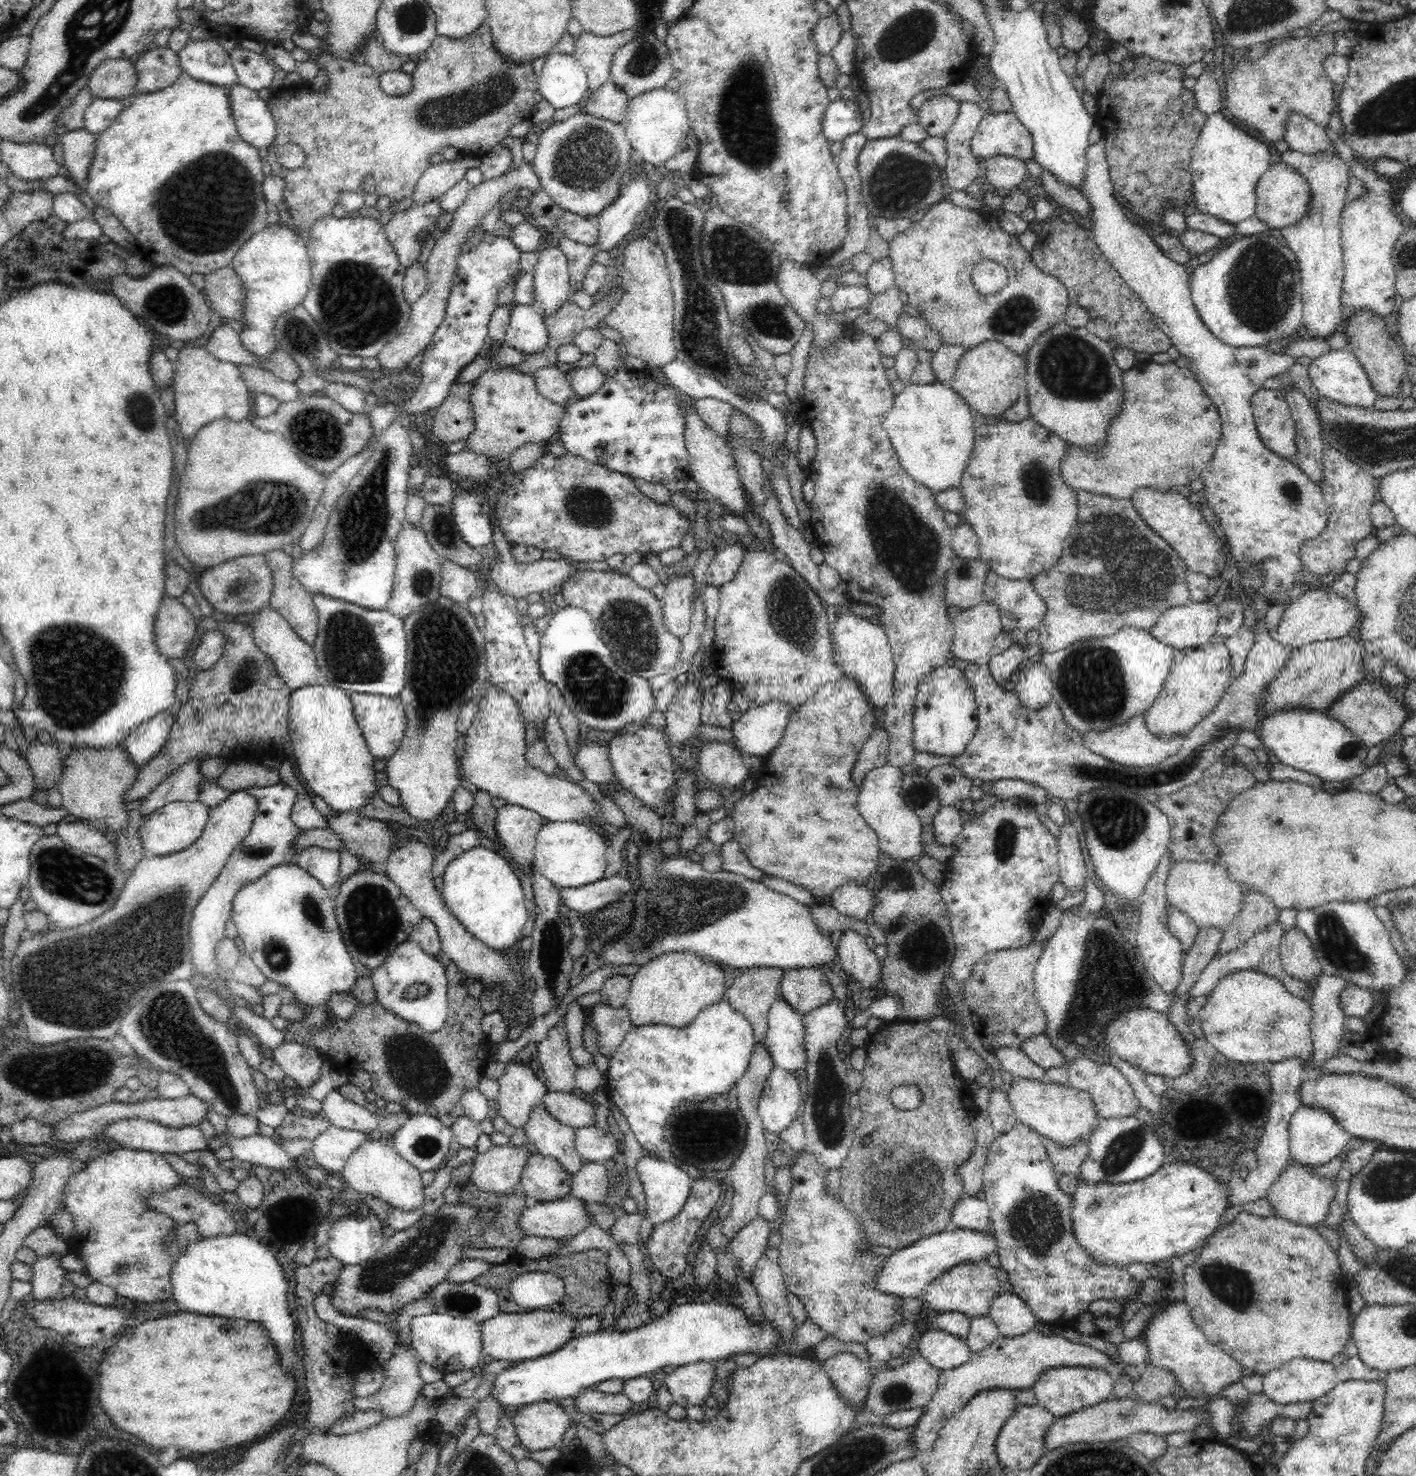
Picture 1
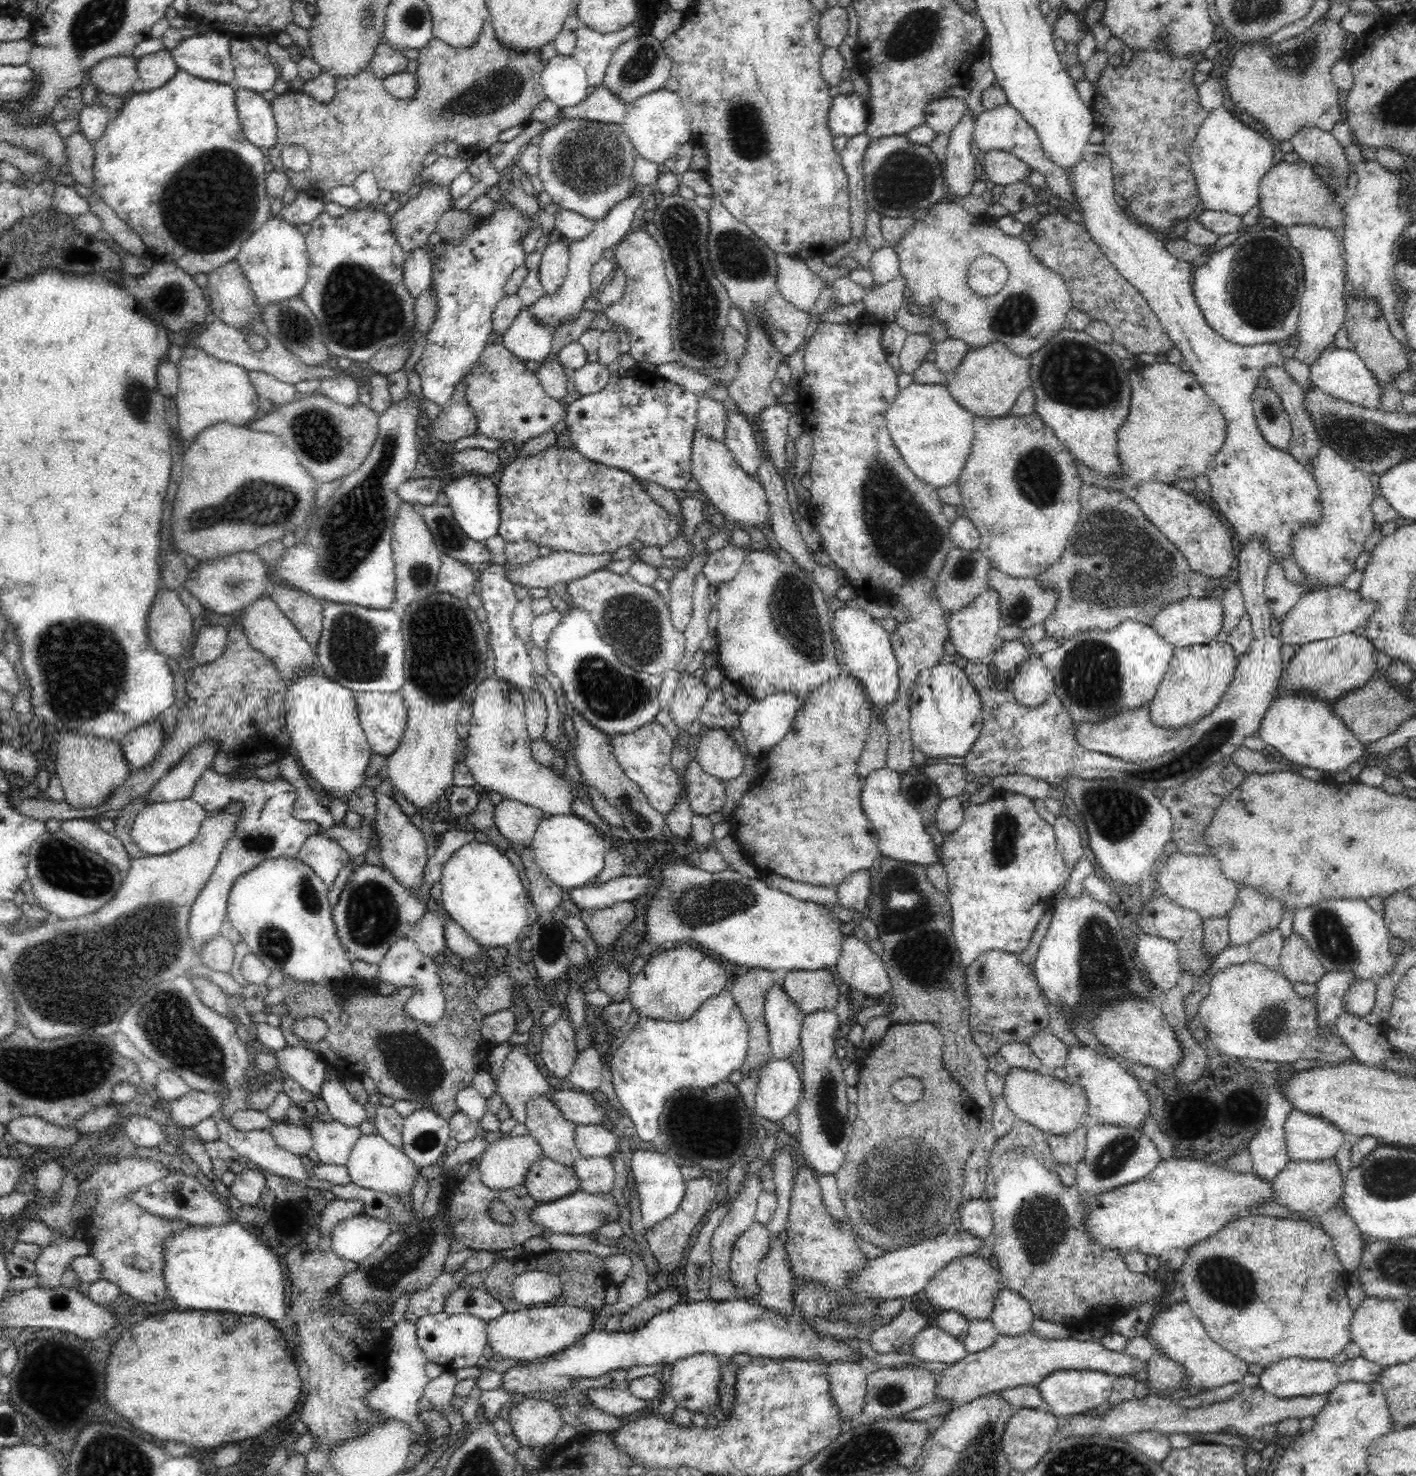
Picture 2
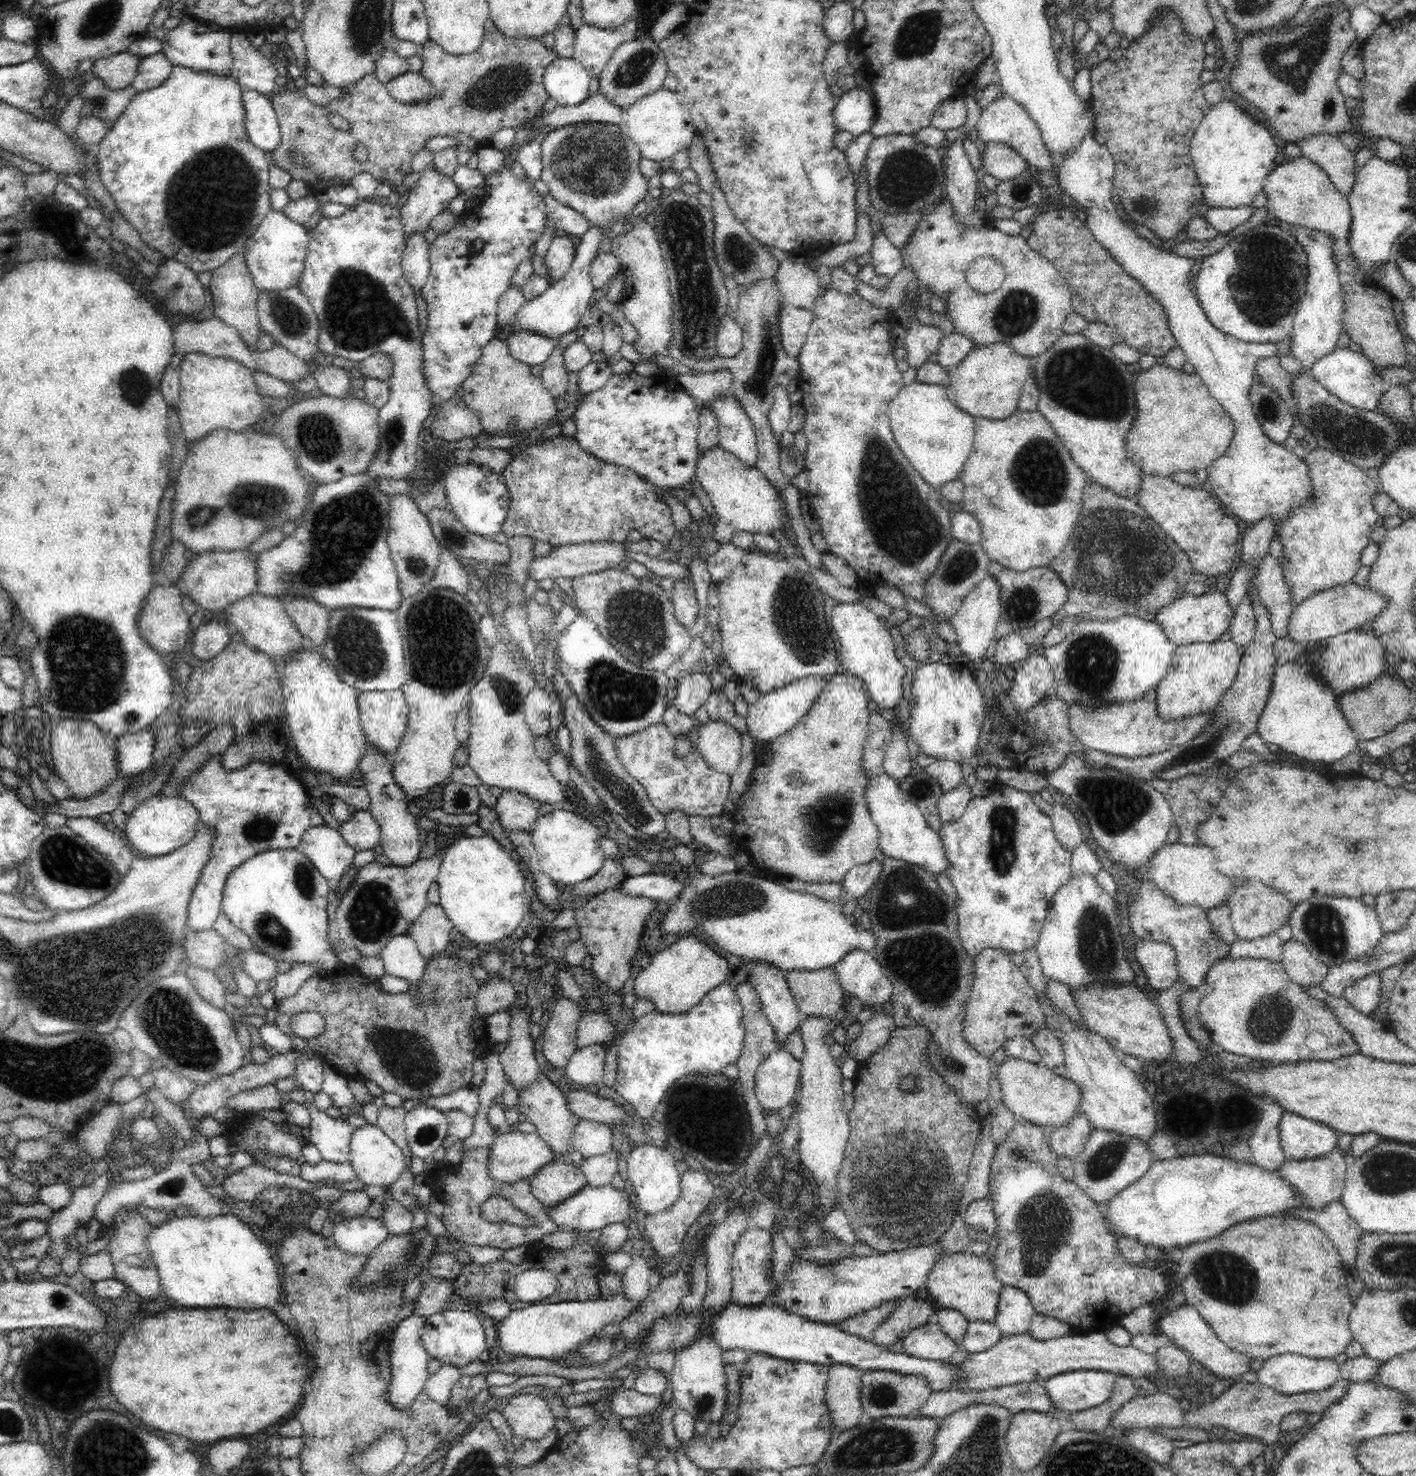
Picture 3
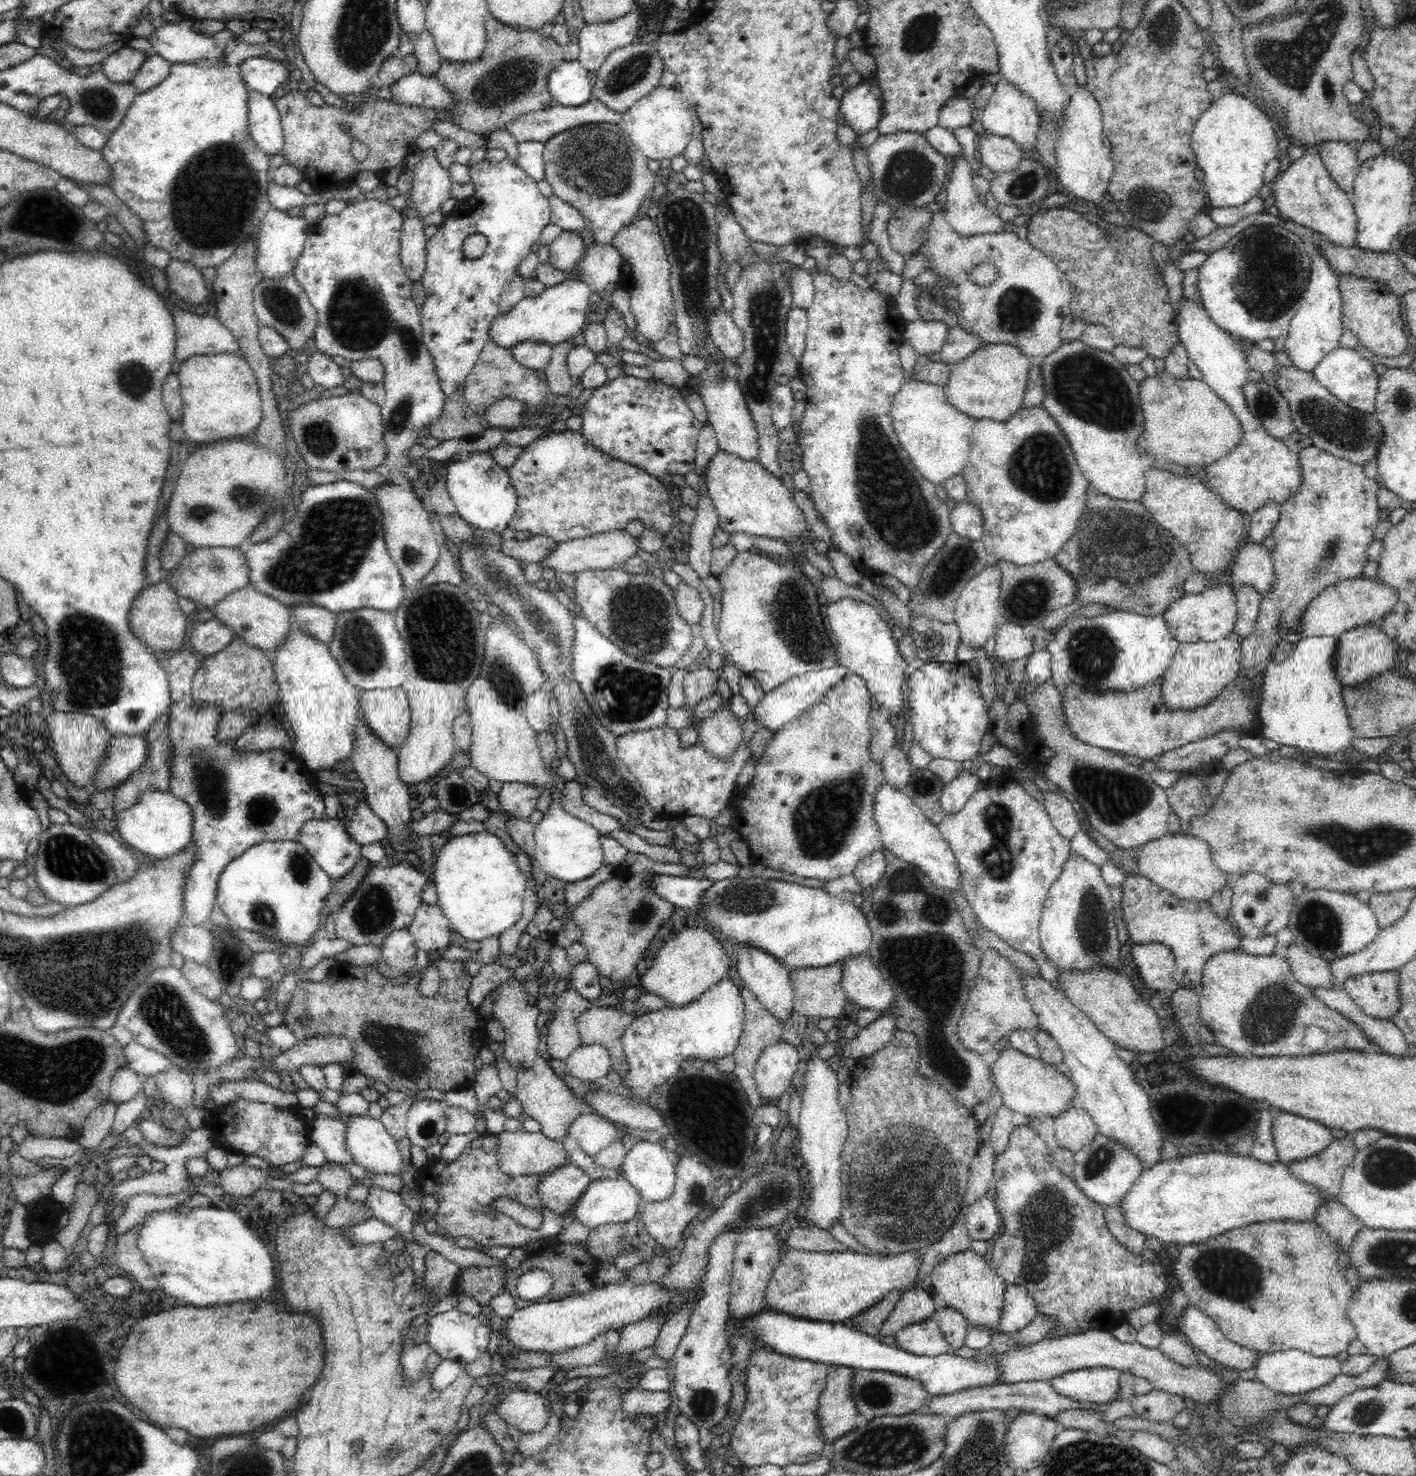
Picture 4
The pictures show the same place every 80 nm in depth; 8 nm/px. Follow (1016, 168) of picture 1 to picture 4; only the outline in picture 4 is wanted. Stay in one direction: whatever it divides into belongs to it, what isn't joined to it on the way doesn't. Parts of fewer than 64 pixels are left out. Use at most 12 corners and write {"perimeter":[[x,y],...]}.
{"perimeter":[[986,133],[980,160],[995,175],[1014,172],[1026,158],[1016,142]]}

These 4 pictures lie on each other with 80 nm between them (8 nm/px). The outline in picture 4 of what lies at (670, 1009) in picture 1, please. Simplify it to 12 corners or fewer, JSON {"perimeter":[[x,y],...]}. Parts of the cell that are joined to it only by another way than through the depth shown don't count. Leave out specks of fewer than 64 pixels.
{"perimeter":[[689,926],[638,980],[664,1006],[683,1007],[726,979],[730,958]]}

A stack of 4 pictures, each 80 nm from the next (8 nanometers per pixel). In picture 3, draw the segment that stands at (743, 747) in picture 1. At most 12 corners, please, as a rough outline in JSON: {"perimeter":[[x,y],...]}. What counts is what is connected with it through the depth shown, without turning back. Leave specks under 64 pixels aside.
{"perimeter":[[804,678],[747,706],[746,733],[767,747],[807,714],[827,680]]}

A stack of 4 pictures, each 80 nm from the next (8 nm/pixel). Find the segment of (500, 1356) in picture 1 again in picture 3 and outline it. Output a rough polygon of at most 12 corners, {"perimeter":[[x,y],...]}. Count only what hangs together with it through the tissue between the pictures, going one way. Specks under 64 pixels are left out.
{"perimeter":[[638,1301],[527,1304],[494,1323],[511,1357],[558,1361]]}

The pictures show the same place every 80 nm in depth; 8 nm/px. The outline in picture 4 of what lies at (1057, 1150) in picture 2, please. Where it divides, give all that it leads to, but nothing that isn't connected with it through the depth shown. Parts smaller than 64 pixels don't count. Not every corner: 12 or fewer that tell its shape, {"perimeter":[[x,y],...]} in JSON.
{"perimeter":[[1077,1104],[1054,1120],[1058,1147],[1071,1154],[1099,1134]]}

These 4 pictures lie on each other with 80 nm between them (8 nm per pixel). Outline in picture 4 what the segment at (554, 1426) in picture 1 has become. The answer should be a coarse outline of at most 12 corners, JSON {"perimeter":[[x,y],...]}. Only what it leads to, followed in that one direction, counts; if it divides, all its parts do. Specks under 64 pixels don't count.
{"perimeter":[[504,1392],[496,1412],[522,1434],[548,1424],[545,1397]]}

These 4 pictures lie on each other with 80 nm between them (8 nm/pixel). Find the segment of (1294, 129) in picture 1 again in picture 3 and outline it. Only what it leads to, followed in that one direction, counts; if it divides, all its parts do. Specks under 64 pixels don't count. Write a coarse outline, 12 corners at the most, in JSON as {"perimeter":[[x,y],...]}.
{"perimeter":[[1314,134],[1295,143],[1349,196],[1358,170],[1355,152],[1338,137]]}

